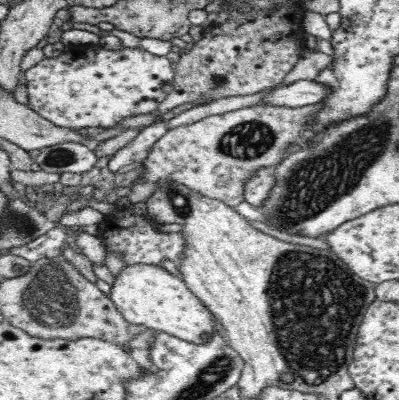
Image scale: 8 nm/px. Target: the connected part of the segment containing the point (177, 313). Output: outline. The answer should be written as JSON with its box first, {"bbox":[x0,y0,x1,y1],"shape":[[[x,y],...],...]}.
{"bbox":[109,263,220,344],"shape":[[[143,263],[125,265],[112,282],[109,296],[117,310],[131,324],[143,325],[145,328],[152,328],[187,342],[201,344],[208,341],[208,338],[217,331],[217,326],[220,327],[212,312],[189,290],[182,277],[171,274],[161,265]]]}

